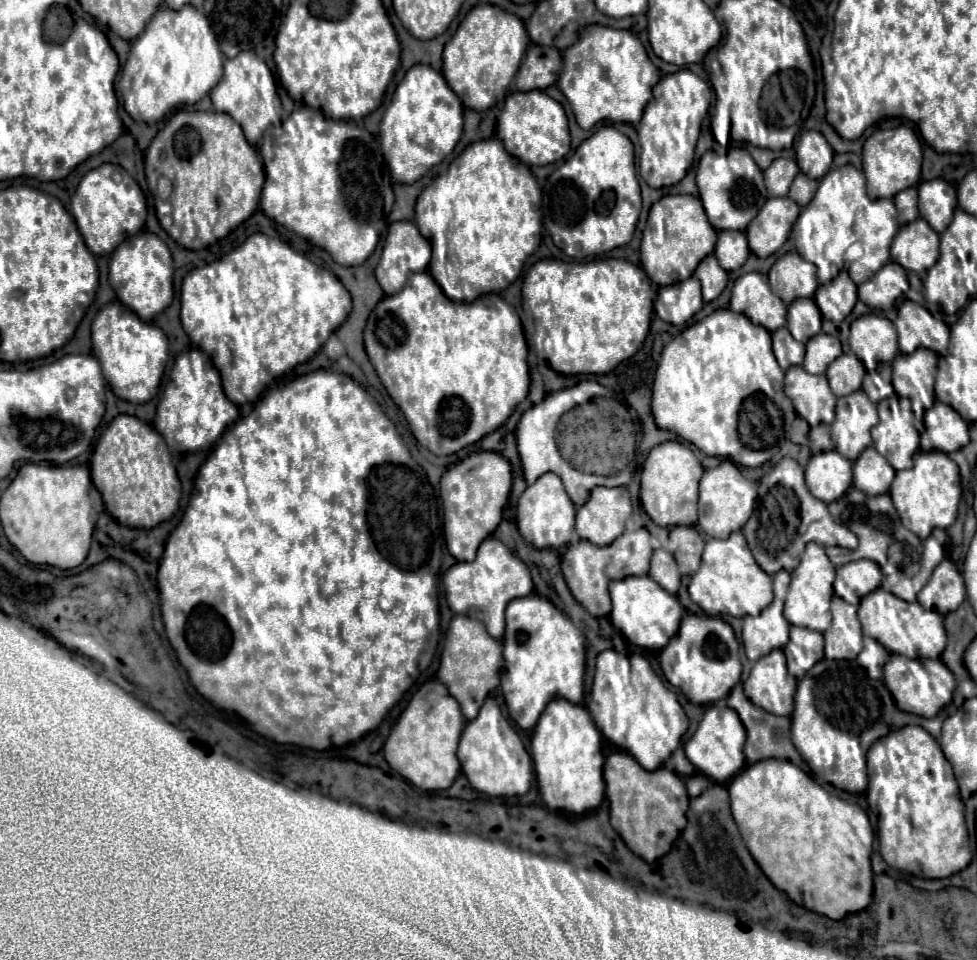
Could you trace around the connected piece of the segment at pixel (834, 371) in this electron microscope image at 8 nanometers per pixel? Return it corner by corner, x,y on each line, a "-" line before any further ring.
842,354
826,370
830,388
836,396
848,396
848,394
860,390
864,374
866,374
864,364
854,354

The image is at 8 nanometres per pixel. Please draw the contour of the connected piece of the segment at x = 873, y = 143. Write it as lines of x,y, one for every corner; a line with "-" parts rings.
898,126
894,130
876,130
862,148
864,176
870,198
894,198
900,190
918,186
922,148
910,126

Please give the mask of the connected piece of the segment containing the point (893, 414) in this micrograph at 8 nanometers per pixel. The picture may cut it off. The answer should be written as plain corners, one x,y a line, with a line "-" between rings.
894,395
878,404
880,422
872,428
876,450
894,470
912,468
912,456
919,450
920,432
915,428
915,415
907,398

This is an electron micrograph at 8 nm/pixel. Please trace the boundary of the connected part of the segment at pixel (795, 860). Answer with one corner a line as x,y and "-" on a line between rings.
762,760
746,766
740,774
732,778
728,790
730,790
732,816
738,824
744,844
756,858
762,872
770,878
770,882
778,890
786,892
790,900
794,900
798,906
824,914
832,920
842,920
846,914
860,912
870,904
872,898
870,854
874,832
866,812
860,806
848,804
838,796
828,794
798,766
782,760

